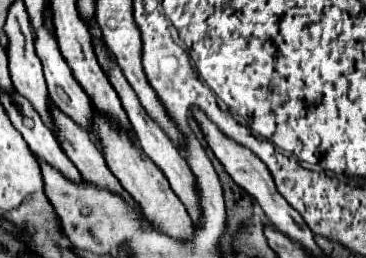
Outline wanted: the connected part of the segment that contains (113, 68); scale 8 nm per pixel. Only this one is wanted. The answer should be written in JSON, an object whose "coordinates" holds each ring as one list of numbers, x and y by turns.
{"coordinates":[[88,20,88,30,90,30,90,36,92,36,92,46,94,46,98,64,100,64,100,68,104,70,106,78,110,80,112,88,116,90,116,94,118,94,118,98,120,98,120,102,122,102,122,108,124,108,124,112,126,112,126,116,128,116,128,120,130,120,130,124,132,124,132,130,136,132,138,146,140,146,140,148,144,150,144,154,146,154,148,158,152,158,154,164,164,172,164,176,166,176,168,182,170,182,170,188,176,192,176,196,178,196,178,198,182,200,182,204,188,208,190,216,196,220,196,212,192,212,192,196,196,196,196,188,192,188,192,172,190,172,186,160,180,156,178,148,170,142,170,138,164,134,164,130,162,130,162,128,146,114,146,110,142,108,142,104,140,104,136,92,132,92,132,86,130,86,128,80,124,78,124,74,122,74,120,66,116,64,112,52,110,52,108,46,104,44,104,40,102,40,102,30,100,30,98,22,96,22,96,20]]}

